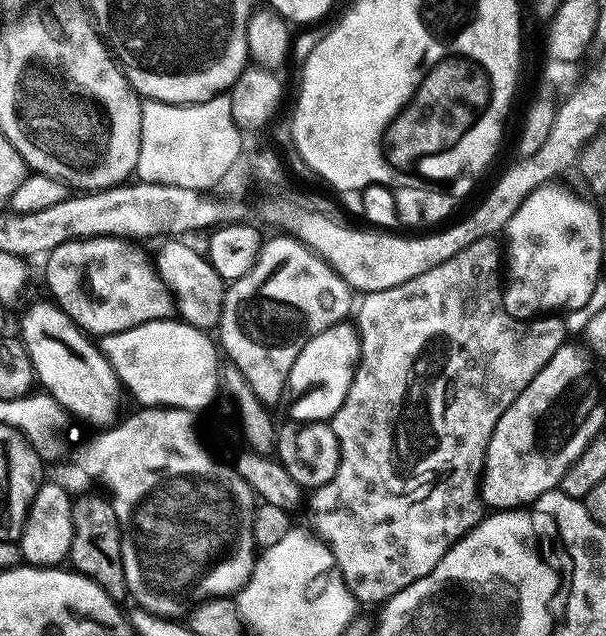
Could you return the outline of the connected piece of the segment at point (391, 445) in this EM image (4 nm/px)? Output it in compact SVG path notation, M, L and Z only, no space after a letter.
M496 238L480 239L467 249L459 249L455 257L447 257L443 265L435 265L425 273L412 277L402 284L370 291L360 300L355 311L355 326L361 337L361 359L357 362L357 370L353 372L353 380L347 389L347 397L343 405L332 417L333 432L339 441L341 460L339 467L329 481L321 487L312 488L309 499L309 523L312 534L326 543L333 560L341 571L341 580L357 599L358 604L377 603L384 605L395 593L407 589L419 577L427 577L439 561L456 545L471 528L481 524L487 514L487 508L481 502L481 480L486 472L485 461L489 458L489 442L495 433L495 425L503 413L527 389L527 385L555 357L555 353L567 342L565 330L566 320L561 317L534 317L532 319L516 319L507 313L503 294L503 247Z

